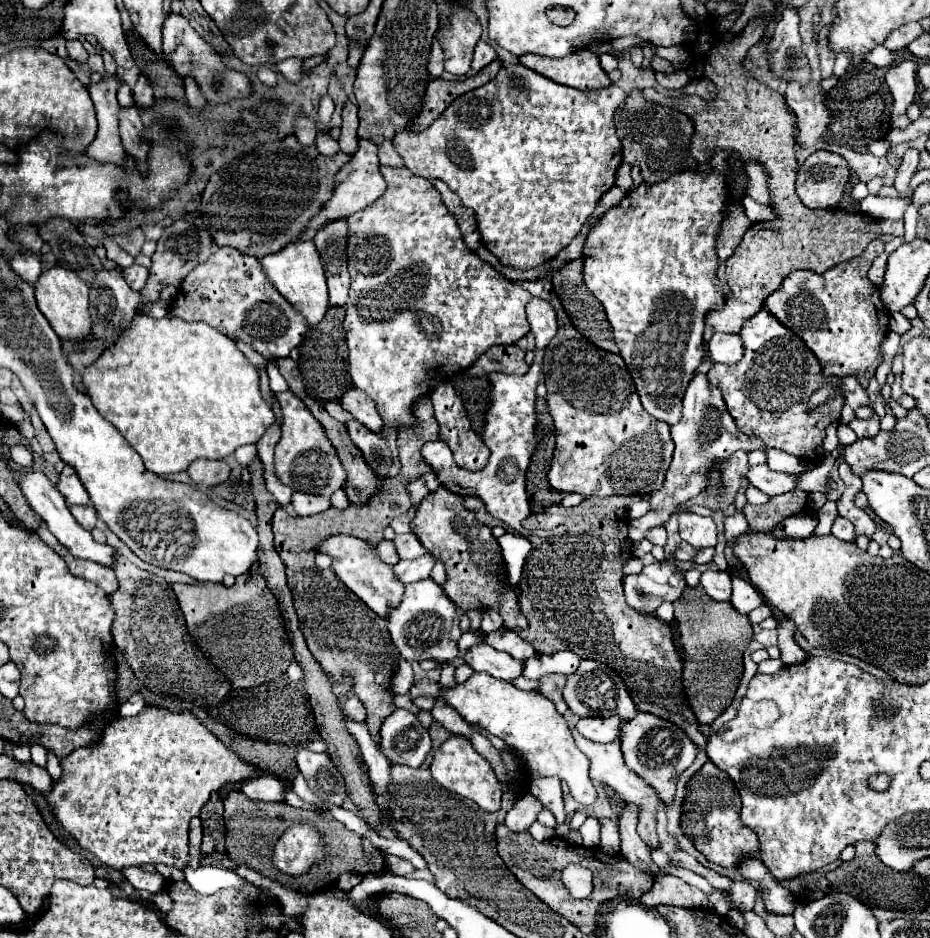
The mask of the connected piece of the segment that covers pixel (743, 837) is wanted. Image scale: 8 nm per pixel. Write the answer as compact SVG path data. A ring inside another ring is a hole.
M706 762L688 782L682 806L682 832L710 862L724 868L736 868L744 858L756 858L760 852L758 836L740 820L740 806L736 786L712 762Z

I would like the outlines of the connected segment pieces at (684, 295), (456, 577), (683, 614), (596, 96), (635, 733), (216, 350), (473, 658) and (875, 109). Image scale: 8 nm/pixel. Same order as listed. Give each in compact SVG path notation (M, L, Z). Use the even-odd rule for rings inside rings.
M716 150L708 160L712 166L710 172L682 170L664 182L642 182L626 192L618 206L610 208L590 224L584 244L584 286L604 306L614 332L614 342L636 384L642 408L670 426L680 420L684 392L704 358L704 316L708 310L724 306L724 292L716 276L716 240L728 200L728 158L728 150Z
M444 486L430 492L420 502L416 516L410 520L410 528L430 554L442 558L446 568L446 582L442 584L442 590L456 604L458 612L498 608L506 628L528 628L528 620L520 614L516 602L520 594L506 584L500 546L490 528L480 524L474 514L462 506L462 496L452 494Z
M702 586L684 588L680 600L674 602L674 616L678 622L680 644L684 650L684 694L696 720L700 724L710 724L730 706L734 698L742 676L742 654L752 640L752 626L748 616L736 612L730 602L712 600Z
M514 64L514 66L502 66L502 70L498 72L498 78L494 78L492 82L470 90L462 96L458 96L434 122L430 128L422 130L422 132L400 132L392 138L394 148L398 152L398 156L404 162L404 168L412 170L418 176L424 178L440 178L444 180L464 202L464 206L472 208L476 212L476 220L478 220L478 230L482 234L482 242L484 246L506 266L514 266L514 268L534 268L546 260L552 260L564 246L568 246L572 242L572 238L580 232L580 228L588 222L588 218L592 216L600 196L604 192L608 192L614 186L614 176L616 176L616 168L622 162L622 146L620 140L616 136L616 128L614 128L614 112L618 110L618 106L624 104L626 92L620 90L618 86L608 86L608 88L600 88L600 90L578 90L578 88L570 88L570 86L562 86L552 82L550 78L538 76L532 70ZM462 118L470 118L468 124L462 122Z
M638 712L636 718L632 718L624 726L620 742L622 742L622 756L626 766L656 790L664 806L670 806L674 802L678 776L694 762L698 754L696 744L676 724L644 712Z
M136 314L128 330L84 368L82 384L100 416L120 430L140 454L146 470L154 474L182 472L196 458L226 458L238 446L256 444L266 428L274 424L274 412L260 396L258 370L236 344L206 322L186 322L178 316L154 320Z
M476 644L470 650L466 650L464 660L468 666L474 668L474 672L486 672L498 680L512 682L518 676L522 676L524 662L514 660L508 652L498 652L488 644Z
M862 62L860 66L848 68L836 88L826 94L826 106L832 114L830 136L840 140L840 144L856 150L866 152L870 140L882 140L890 132L890 112L892 112L892 94L884 80L886 68L876 68L870 62Z

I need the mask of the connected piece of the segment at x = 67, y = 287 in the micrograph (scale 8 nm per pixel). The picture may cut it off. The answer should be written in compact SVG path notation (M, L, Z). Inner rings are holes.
M52 266L44 270L36 280L34 290L40 312L46 316L46 320L60 338L84 338L90 332L88 286L72 270L66 270L62 266Z

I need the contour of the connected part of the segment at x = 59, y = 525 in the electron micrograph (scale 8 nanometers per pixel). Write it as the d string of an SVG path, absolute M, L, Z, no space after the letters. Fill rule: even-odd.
M26 472L26 474L16 474L18 478L18 484L28 500L28 504L32 506L34 512L38 512L38 516L46 522L48 530L76 556L76 558L82 558L82 560L90 560L90 562L98 562L102 566L108 566L112 568L114 562L116 562L116 550L108 544L98 544L94 542L92 534L86 532L76 520L74 516L70 514L68 510L68 504L64 504L64 496L56 490L54 484L50 484L50 480L42 474L42 472Z

